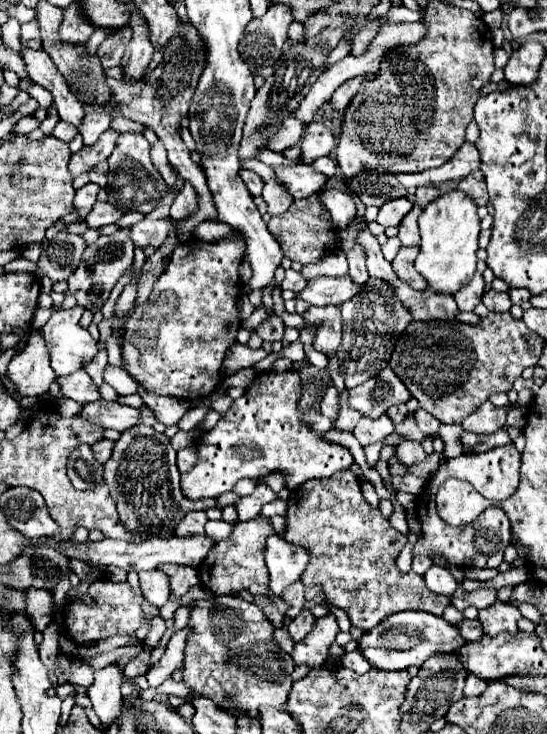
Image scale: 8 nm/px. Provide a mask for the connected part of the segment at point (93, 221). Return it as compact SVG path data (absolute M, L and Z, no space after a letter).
M96 201L94 209L86 217L86 223L88 223L88 227L104 227L104 225L116 223L122 215L124 215L124 211L120 211L118 207L110 205L110 203Z

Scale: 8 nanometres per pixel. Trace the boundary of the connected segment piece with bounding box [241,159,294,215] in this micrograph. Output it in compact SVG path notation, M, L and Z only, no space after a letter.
M247 159L241 162L241 169L252 169L254 173L258 173L264 179L264 191L262 197L268 205L268 213L270 215L280 215L284 213L290 205L292 205L292 195L290 191L276 181L276 173L272 167L268 167L266 163L262 163L258 159Z

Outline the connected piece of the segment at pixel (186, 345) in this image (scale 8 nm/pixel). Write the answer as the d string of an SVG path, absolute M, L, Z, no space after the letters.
M226 237L214 243L200 239L190 239L180 243L160 279L154 283L154 289L148 301L132 311L124 329L124 363L126 371L146 389L158 395L172 395L180 399L202 399L220 385L222 375L220 367L226 357L226 351L236 345L240 331L240 311L238 299L242 291L238 265L244 259L245 241L242 237Z

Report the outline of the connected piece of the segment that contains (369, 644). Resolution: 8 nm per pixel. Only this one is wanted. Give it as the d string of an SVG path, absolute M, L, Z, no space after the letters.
M400 611L394 613L392 617L386 617L380 625L376 625L376 629L364 633L358 643L362 655L372 663L372 667L398 671L398 669L408 669L410 665L420 667L426 659L434 655L452 653L460 649L466 643L466 639L444 617L436 617L426 611Z

